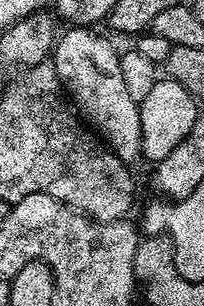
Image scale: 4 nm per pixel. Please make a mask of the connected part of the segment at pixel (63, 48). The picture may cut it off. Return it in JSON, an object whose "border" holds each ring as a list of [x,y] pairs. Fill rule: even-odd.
{"border":[[[72,26],[64,35],[62,32],[58,36],[53,48],[55,72],[62,90],[70,98],[71,95],[75,98],[78,114],[94,128],[98,138],[108,144],[120,159],[131,161],[134,155],[140,154],[139,108],[133,97],[129,97],[121,77],[120,52],[115,51],[105,36],[95,31],[90,26]]]}

